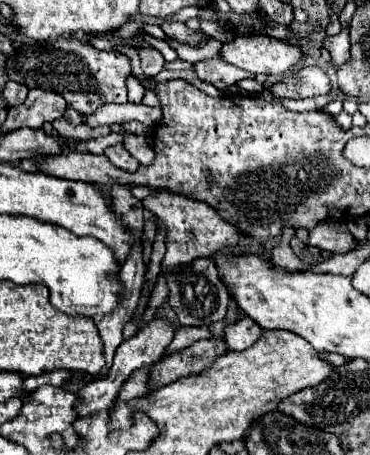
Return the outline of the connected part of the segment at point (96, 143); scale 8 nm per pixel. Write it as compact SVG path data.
M110 133L105 137L92 138L86 142L86 149L88 152L100 155L103 154L105 148L116 145L116 143L123 143L124 136L122 134Z

